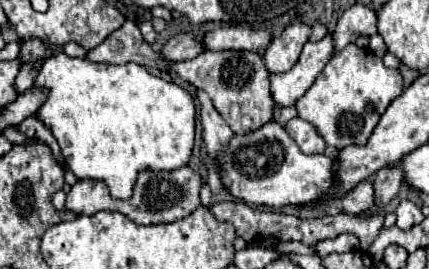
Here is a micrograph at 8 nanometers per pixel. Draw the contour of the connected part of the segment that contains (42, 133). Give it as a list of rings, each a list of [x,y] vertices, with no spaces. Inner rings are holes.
[[[32,116],[32,118],[26,118],[20,126],[18,126],[18,130],[22,132],[22,134],[26,134],[28,138],[38,138],[40,142],[44,142],[44,144],[48,144],[48,148],[52,148],[52,152],[54,152],[54,156],[58,158],[58,160],[62,160],[62,154],[60,154],[60,148],[58,148],[58,144],[56,144],[56,140],[52,138],[52,134]]]

